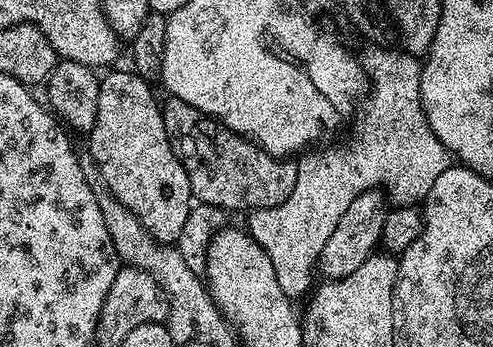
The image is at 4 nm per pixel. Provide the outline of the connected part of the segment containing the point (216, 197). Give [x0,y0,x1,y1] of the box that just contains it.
[157,92,297,206]

